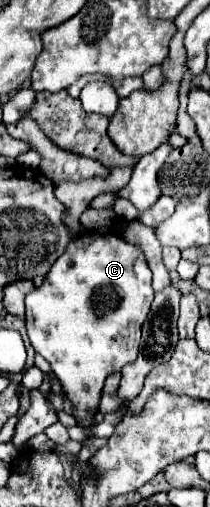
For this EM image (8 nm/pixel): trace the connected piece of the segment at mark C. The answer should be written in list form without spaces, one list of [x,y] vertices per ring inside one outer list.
[[[104,227],[104,229],[96,229],[96,231],[86,231],[82,233],[80,237],[76,237],[68,249],[56,259],[56,263],[52,265],[50,273],[46,275],[44,279],[44,285],[42,287],[36,287],[32,293],[26,295],[26,329],[28,329],[28,337],[30,337],[30,343],[32,347],[48,361],[51,370],[56,373],[56,377],[60,379],[60,385],[62,385],[62,391],[66,393],[66,397],[70,399],[72,403],[72,409],[74,409],[74,417],[78,421],[78,425],[82,427],[90,427],[92,425],[92,417],[96,415],[96,405],[98,405],[98,399],[100,399],[100,393],[102,393],[102,387],[104,387],[104,379],[110,375],[110,373],[118,373],[126,363],[134,361],[136,355],[138,355],[138,349],[140,349],[140,329],[142,329],[142,323],[150,311],[150,303],[154,299],[154,289],[152,289],[152,273],[148,269],[148,263],[142,255],[140,249],[136,249],[134,245],[128,245],[124,243],[122,239],[118,239],[112,229]]]

